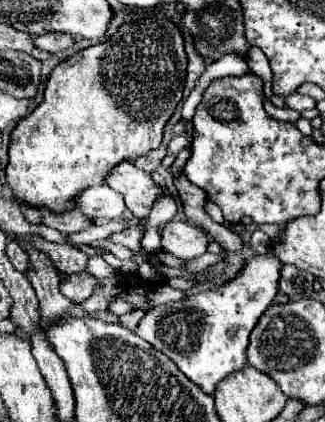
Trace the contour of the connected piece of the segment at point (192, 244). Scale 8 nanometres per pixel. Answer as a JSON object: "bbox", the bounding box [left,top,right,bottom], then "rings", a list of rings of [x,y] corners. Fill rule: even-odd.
{"bbox":[162,221,208,261],"rings":[[[170,221],[162,229],[162,251],[174,255],[176,259],[190,261],[206,253],[208,235],[196,225],[186,221]]]}

